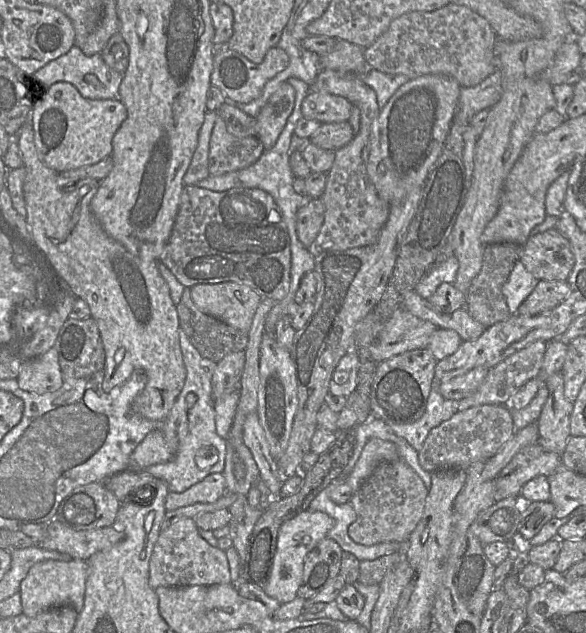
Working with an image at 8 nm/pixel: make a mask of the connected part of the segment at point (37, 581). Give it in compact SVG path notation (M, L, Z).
M45 560L33 565L20 584L22 613L34 617L40 612L57 606L71 606L81 612L85 600L88 565L84 560Z

